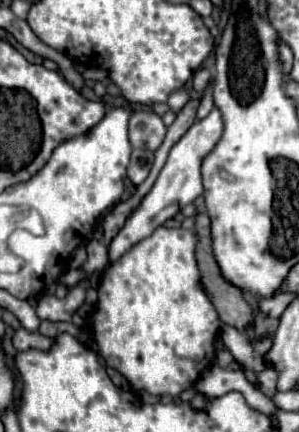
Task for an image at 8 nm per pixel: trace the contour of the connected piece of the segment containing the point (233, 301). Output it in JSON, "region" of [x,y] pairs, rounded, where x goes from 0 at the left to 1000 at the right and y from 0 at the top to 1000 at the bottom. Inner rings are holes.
{"region":[[[659,495],[652,500],[652,532],[659,532],[659,546],[666,546],[666,560],[659,560],[659,574],[652,574],[652,597],[659,597],[666,630],[672,630],[672,662],[679,662],[686,681],[712,699],[712,708],[719,708],[719,718],[726,718],[746,750],[786,755],[799,764],[826,759],[846,745],[846,713],[819,694],[813,676],[799,667],[773,662],[766,653],[753,653],[753,644],[732,630],[732,616],[726,616],[726,606],[712,597],[712,579],[706,579],[706,532],[699,532],[699,500],[692,495]]]}

